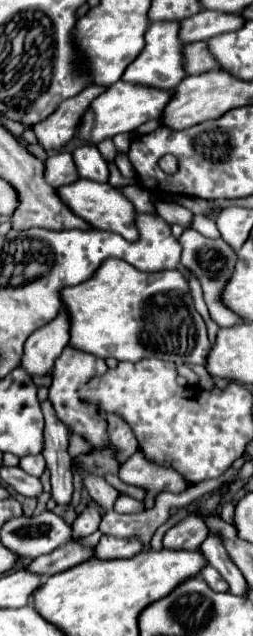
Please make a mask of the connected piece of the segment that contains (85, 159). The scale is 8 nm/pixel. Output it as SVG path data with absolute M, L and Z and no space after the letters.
M89 145L77 147L73 151L73 161L81 177L97 183L105 183L109 179L109 167L101 157L101 153L97 151L97 147L89 147Z

